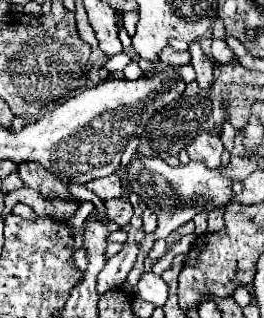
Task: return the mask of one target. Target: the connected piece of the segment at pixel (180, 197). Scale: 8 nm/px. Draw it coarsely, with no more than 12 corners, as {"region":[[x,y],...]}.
{"region":[[133,158],[131,192],[149,198],[157,230],[141,240],[133,287],[157,238],[233,202],[233,184],[205,164]]}

